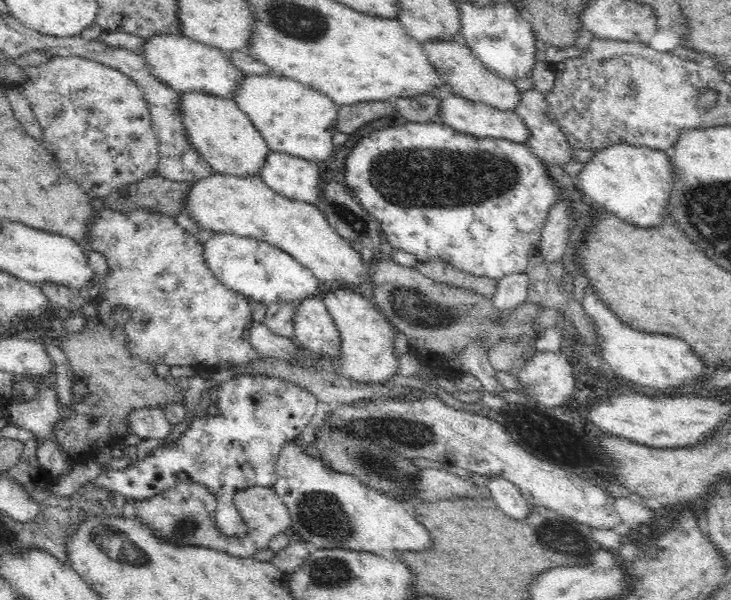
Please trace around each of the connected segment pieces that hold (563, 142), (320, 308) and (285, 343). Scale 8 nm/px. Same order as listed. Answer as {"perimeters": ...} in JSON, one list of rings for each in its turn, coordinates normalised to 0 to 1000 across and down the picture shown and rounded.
{"perimeters":[[[[733,148],[710,155],[710,175],[703,185],[725,218],[725,227],[715,238],[744,272],[766,275],[782,270],[787,248],[778,242],[762,205],[751,197],[746,155]]],[[[434,493],[413,498],[404,508],[401,558],[415,578],[458,602],[466,592],[465,555]]],[[[345,533],[338,562],[341,572],[361,595],[399,603],[413,593],[413,585],[405,582],[395,562],[375,557],[360,537]]]]}

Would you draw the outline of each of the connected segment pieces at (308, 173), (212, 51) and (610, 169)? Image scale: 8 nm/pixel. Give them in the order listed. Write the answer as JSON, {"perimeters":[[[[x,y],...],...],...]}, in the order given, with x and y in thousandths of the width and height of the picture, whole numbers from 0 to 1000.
{"perimeters":[[[[371,252],[354,297],[375,320],[405,335],[431,340],[439,322],[439,297],[431,268]]],[[[245,57],[208,60],[197,73],[197,87],[192,92],[219,137],[249,155],[276,153],[319,167],[330,133],[337,127],[316,105],[306,85]]],[[[840,238],[814,252],[810,263],[799,270],[798,282],[789,297],[789,310],[803,333],[808,333],[815,343],[822,343],[852,368],[884,380],[903,373],[908,360],[915,360],[912,340],[921,318],[922,287],[918,282],[915,258],[910,252],[856,238]]]]}

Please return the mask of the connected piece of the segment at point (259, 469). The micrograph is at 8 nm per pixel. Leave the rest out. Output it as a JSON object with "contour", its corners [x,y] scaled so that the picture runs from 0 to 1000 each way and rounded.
{"contour":[[[324,625],[316,633],[302,638],[293,653],[295,685],[286,685],[276,697],[265,697],[259,715],[246,725],[239,737],[226,737],[211,745],[205,760],[187,767],[167,783],[146,783],[137,788],[123,805],[152,818],[168,823],[175,835],[200,833],[222,817],[241,810],[246,803],[269,803],[280,810],[297,830],[297,880],[309,893],[332,895],[338,888],[334,867],[323,858],[319,845],[320,823],[326,817],[345,810],[372,812],[379,802],[378,777],[380,760],[391,737],[399,737],[413,723],[432,688],[434,662],[419,647],[387,633],[382,628],[367,625]]]}

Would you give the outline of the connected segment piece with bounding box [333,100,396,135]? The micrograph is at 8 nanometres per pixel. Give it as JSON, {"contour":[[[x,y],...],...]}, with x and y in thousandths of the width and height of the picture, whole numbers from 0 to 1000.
{"contour":[[[536,167],[495,168],[480,175],[464,175],[457,217],[476,225],[495,208],[527,193],[542,193]]]}

